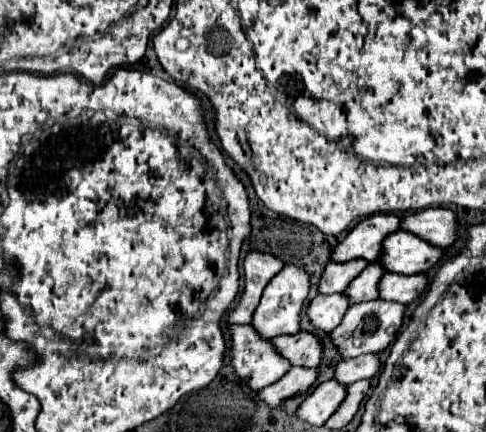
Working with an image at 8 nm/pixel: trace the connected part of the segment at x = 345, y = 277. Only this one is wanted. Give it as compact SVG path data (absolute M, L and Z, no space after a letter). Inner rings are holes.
M354 259L348 263L328 263L320 275L318 293L320 295L342 293L364 267L366 267L364 259Z

